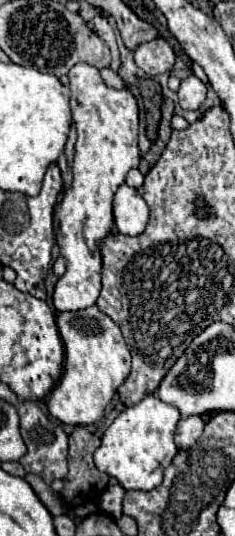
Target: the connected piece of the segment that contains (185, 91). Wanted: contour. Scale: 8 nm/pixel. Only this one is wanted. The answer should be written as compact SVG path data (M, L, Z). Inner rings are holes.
M194 74L184 78L178 90L178 100L184 110L198 110L200 104L206 100L206 84Z

